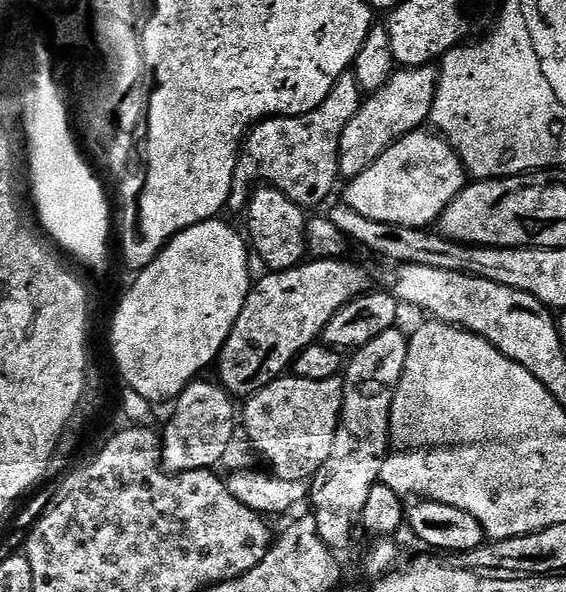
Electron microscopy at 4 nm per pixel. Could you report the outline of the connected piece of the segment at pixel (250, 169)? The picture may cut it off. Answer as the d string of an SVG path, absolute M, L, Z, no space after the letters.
M346 72L343 76L339 76L339 80L331 88L327 100L323 100L323 104L319 104L319 108L294 118L274 116L258 121L250 129L240 147L237 167L233 173L233 187L227 203L228 209L244 211L249 205L251 191L258 184L274 186L279 192L287 195L295 205L302 208L319 205L336 188L337 182L339 183L343 128L347 128L347 124L351 124L351 116L355 116L355 112L359 112L362 101L361 85L352 72Z

